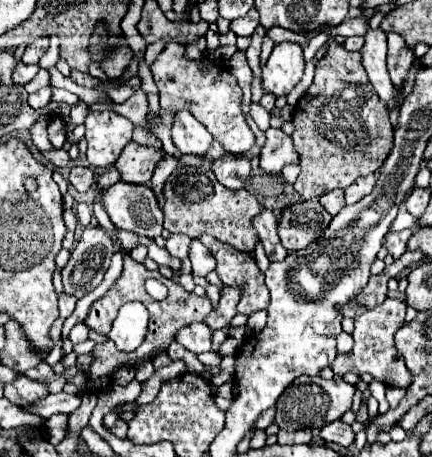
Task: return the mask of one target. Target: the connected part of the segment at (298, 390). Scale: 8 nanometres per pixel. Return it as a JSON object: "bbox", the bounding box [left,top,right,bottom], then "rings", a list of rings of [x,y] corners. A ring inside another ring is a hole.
{"bbox":[274,375,356,431],"rings":[[[302,375],[294,379],[292,385],[286,389],[286,393],[282,393],[282,397],[278,399],[274,423],[278,423],[280,429],[286,429],[286,431],[296,431],[296,429],[306,429],[306,427],[320,429],[322,425],[328,425],[340,419],[352,407],[354,393],[356,393],[356,385],[350,385],[344,379],[328,381],[328,379],[322,379],[320,375],[316,377]]]}

